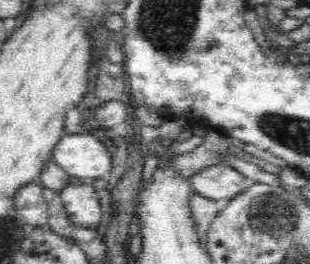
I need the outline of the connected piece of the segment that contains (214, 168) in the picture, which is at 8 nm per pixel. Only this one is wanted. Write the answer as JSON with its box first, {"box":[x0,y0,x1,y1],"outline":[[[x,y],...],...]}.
{"box":[189,164,244,199],"outline":[[[226,164],[208,165],[189,177],[192,189],[206,199],[232,199],[244,189],[242,176]]]}

